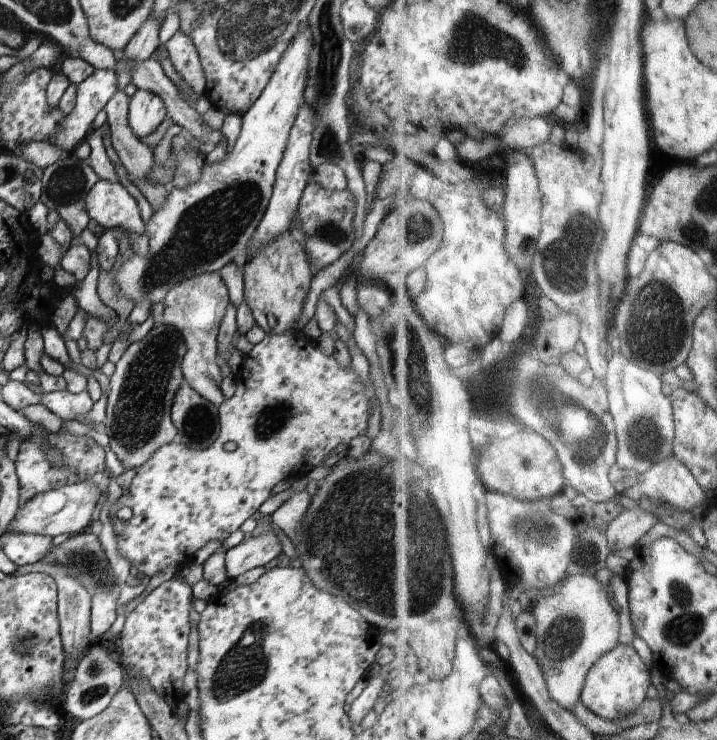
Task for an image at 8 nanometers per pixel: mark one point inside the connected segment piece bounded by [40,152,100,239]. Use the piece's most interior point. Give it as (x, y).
(65, 185)

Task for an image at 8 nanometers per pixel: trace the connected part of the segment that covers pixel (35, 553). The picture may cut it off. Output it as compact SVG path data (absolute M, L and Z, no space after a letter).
M7 532L3 536L3 552L16 566L38 563L50 550L53 539L40 534Z

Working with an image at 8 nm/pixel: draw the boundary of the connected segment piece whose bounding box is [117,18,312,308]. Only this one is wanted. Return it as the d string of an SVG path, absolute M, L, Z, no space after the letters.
M308 18L308 26L298 36L294 36L294 40L290 42L290 48L286 48L286 54L278 62L262 95L242 115L242 130L240 130L232 152L226 154L222 162L214 164L203 162L200 179L190 187L184 190L170 187L166 202L160 204L160 210L154 210L150 223L144 224L144 232L150 238L150 257L148 259L141 258L133 252L133 256L124 263L122 270L117 274L120 290L134 300L134 308L143 297L149 298L150 306L154 306L156 302L163 300L168 294L168 290L172 286L176 286L178 282L190 280L198 274L219 272L228 262L234 262L238 252L246 250L246 246L256 233L268 207L275 184L276 170L286 150L290 130L292 130L297 113L303 104L310 50L312 50L312 32Z

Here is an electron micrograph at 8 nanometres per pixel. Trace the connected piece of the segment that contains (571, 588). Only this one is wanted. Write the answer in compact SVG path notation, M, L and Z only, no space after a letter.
M596 574L570 575L560 592L542 598L537 594L538 600L531 607L539 621L539 648L535 656L546 674L550 696L562 708L578 708L594 666L620 646L622 620L611 596L610 588Z

